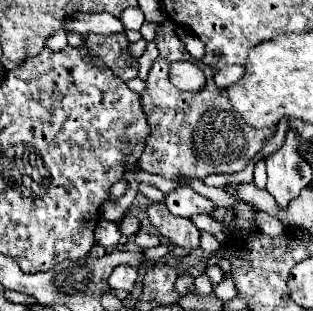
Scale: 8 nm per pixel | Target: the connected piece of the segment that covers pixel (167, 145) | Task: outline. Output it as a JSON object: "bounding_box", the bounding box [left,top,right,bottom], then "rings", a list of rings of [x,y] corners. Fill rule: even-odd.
{"bounding_box":[140,20,274,180],"rings":[[[170,20],[158,26],[154,42],[158,44],[158,58],[154,60],[146,90],[140,94],[144,102],[146,122],[150,126],[150,134],[146,138],[146,150],[140,156],[140,170],[148,174],[158,174],[168,180],[186,176],[186,178],[206,178],[208,174],[236,174],[240,172],[250,158],[260,154],[264,140],[274,134],[274,128],[256,130],[232,110],[228,98],[222,96],[222,88],[214,84],[212,76],[216,70],[204,66],[200,60],[192,58],[186,46],[174,32],[174,24]],[[174,60],[188,60],[196,64],[206,74],[206,88],[198,92],[182,92],[168,80],[168,68]]]}

